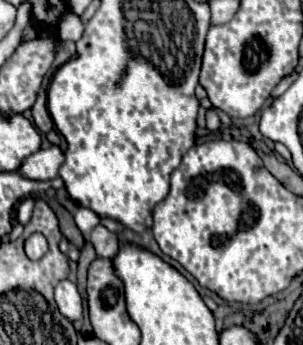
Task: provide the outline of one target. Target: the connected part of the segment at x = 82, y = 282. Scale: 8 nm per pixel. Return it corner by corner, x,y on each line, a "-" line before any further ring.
86,242
86,246
80,252
80,260
78,260
78,290
80,290
82,296
86,296
86,272
88,272
88,266
92,264
94,258
96,258
96,252

